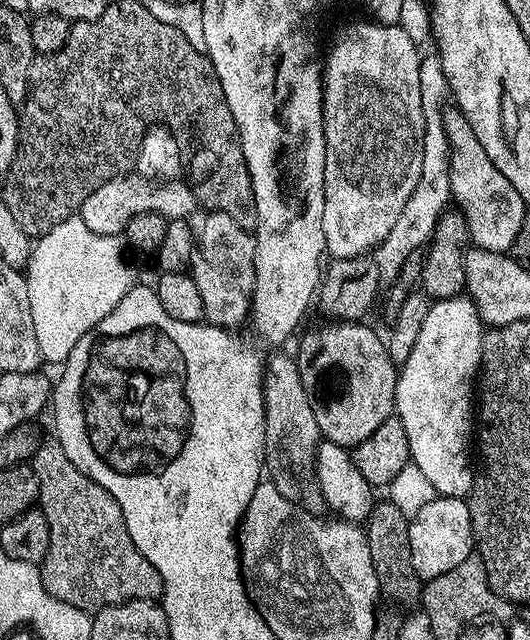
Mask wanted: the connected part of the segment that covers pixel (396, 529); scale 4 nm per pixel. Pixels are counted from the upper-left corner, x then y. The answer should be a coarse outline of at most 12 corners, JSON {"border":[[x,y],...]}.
{"border":[[375,502],[364,524],[378,585],[402,609],[424,595],[410,520]]}

